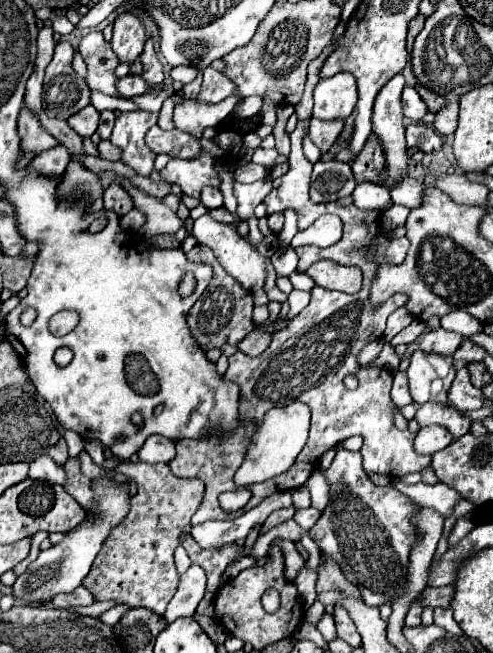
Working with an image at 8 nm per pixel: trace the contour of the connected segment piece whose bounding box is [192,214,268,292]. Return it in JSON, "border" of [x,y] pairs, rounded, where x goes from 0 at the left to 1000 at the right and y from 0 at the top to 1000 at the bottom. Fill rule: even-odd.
{"border":[[[418,328],[418,331],[410,331],[410,334],[402,334],[402,337],[394,340],[389,361],[402,368],[402,374],[414,374],[414,377],[422,377],[422,380],[434,383],[434,389],[438,389],[442,401],[450,404],[450,410],[454,410],[475,429],[483,429],[483,435],[487,435],[495,444],[519,447],[519,444],[527,444],[527,441],[535,438],[540,420],[544,420],[544,417],[540,417],[540,407],[544,407],[540,395],[535,395],[511,374],[503,374],[495,364],[487,364],[475,346],[467,346],[467,343],[446,343],[446,340],[438,340],[434,334],[426,334],[426,331]]]}

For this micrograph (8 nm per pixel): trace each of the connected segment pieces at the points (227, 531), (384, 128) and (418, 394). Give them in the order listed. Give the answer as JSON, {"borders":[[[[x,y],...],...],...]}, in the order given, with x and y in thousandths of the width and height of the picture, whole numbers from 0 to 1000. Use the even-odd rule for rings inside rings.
{"borders":[[[[564,753],[552,757],[544,766],[535,766],[527,775],[491,787],[487,793],[422,798],[389,807],[387,819],[406,833],[406,839],[454,839],[487,824],[499,824],[519,806],[527,806],[544,793],[544,787],[556,784],[556,778],[584,778],[584,775],[592,775],[592,757]]],[[[803,113],[771,141],[759,156],[755,202],[771,211],[783,251],[795,273],[815,273],[824,266],[824,217],[819,217],[819,175],[815,175],[815,138],[819,116]]],[[[840,536],[828,560],[832,582],[832,606],[840,616],[897,616],[909,619],[909,594],[921,582],[921,554],[913,545],[864,542],[856,536]]]]}

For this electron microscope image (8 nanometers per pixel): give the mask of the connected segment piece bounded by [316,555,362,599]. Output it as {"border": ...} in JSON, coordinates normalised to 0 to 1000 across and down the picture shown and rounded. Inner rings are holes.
{"border":[[[657,850],[655,859],[645,868],[641,907],[647,910],[673,902],[688,902],[702,911],[734,917],[730,904],[716,894],[710,894],[710,891],[702,890],[696,876],[690,873],[690,868],[682,861],[677,861],[669,851]]]}

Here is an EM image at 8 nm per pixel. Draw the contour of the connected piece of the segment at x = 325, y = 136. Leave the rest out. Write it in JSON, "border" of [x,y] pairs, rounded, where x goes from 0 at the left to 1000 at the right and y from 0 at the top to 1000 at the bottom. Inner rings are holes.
{"border":[[[629,181],[629,211],[633,217],[649,227],[649,233],[661,233],[677,217],[682,211],[690,208],[694,202],[694,193],[698,193],[698,184],[641,184],[641,181]]]}

